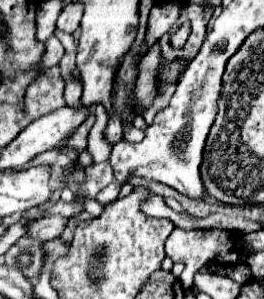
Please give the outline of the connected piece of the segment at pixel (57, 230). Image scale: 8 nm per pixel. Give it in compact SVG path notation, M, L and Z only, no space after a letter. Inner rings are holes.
M46 215L38 221L30 221L28 233L30 237L40 239L40 241L52 241L52 239L62 237L64 229L66 229L66 219L62 215Z

